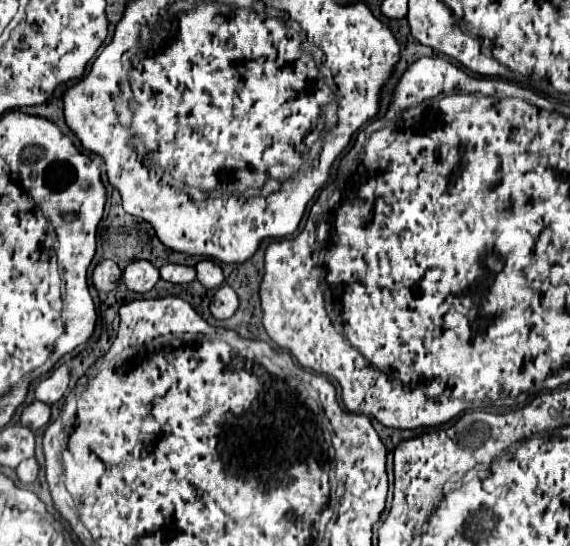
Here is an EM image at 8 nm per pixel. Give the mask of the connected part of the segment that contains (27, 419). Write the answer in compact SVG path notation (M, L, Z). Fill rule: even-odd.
M33 401L31 405L27 405L23 409L23 413L21 413L21 425L27 427L27 429L31 429L31 431L35 431L35 429L47 425L49 423L49 417L51 417L49 405L39 403L39 401Z

